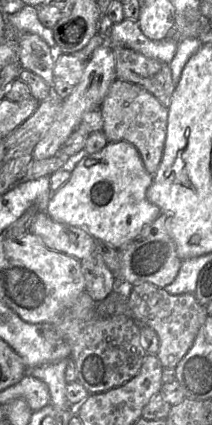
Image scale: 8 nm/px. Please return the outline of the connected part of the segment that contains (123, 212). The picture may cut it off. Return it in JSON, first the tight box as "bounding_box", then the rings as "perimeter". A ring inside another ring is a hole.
{"bounding_box":[47,142,162,248],"perimeter":[[[109,142],[101,151],[87,154],[75,164],[70,179],[52,193],[47,213],[57,222],[79,227],[96,240],[121,248],[162,214],[147,198],[152,182],[153,175],[146,170],[133,144]]]}

